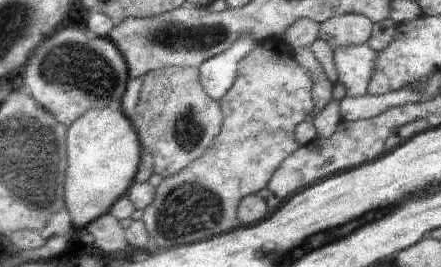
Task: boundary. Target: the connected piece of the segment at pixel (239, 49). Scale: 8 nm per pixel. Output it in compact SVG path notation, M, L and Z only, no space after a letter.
M241 34L227 50L200 66L200 82L205 94L219 101L236 82L237 66L241 59L257 48L257 40L251 34Z

